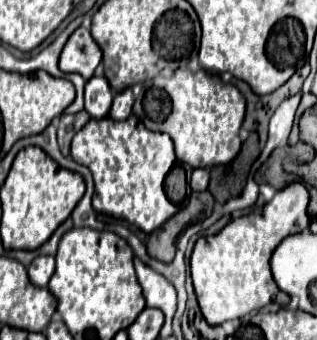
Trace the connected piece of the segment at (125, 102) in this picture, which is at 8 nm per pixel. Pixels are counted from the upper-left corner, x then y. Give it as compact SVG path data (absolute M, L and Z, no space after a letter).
M124 89L124 91L116 93L108 117L112 117L114 121L124 121L124 119L130 117L130 113L132 113L132 103L134 103L132 89Z

